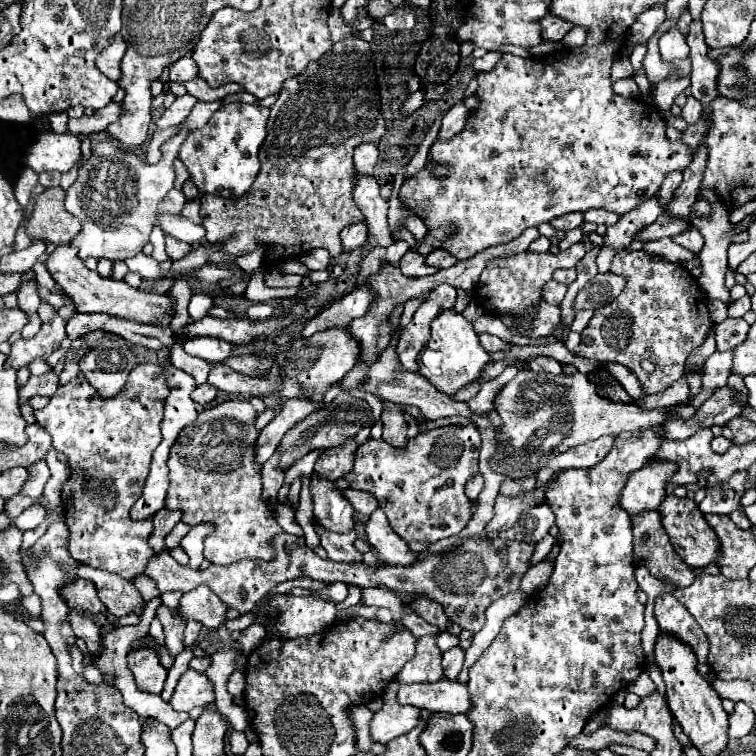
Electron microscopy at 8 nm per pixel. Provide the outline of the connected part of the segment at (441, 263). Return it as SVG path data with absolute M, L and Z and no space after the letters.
M445 249L443 251L433 251L429 257L425 257L425 261L427 261L427 265L431 265L435 269L447 269L453 263L457 263L457 259L449 251L445 251Z

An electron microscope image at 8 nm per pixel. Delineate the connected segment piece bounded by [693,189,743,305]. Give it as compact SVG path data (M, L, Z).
M705 189L703 191L703 197L712 207L711 219L695 219L695 227L699 227L699 231L703 233L705 237L705 247L699 251L699 259L701 259L701 269L703 269L703 275L697 279L699 287L707 293L707 297L711 299L719 299L723 301L725 305L731 305L731 297L729 297L729 289L723 285L723 277L725 277L725 271L728 268L728 247L731 243L732 238L743 230L743 224L732 224L729 223L729 213L730 209L727 209L725 203L721 203L721 200L717 195L715 196L714 191L710 189Z

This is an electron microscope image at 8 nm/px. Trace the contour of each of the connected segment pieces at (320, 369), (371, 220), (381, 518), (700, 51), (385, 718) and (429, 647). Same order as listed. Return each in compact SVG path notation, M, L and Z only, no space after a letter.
M335 327L329 331L315 333L309 339L295 339L291 347L283 353L281 369L285 377L297 379L299 383L303 383L303 387L315 387L315 395L311 397L311 401L321 401L327 387L343 379L343 375L347 375L353 369L353 365L359 361L359 351L359 341L349 333L349 329Z
M359 175L355 177L357 185L355 185L355 199L361 207L363 213L363 223L367 225L367 243L363 243L363 253L361 257L365 257L369 251L373 251L375 247L389 247L393 243L391 237L391 229L387 223L387 201L379 195L379 183L375 177L365 177Z
M377 509L367 527L365 527L365 535L367 541L371 543L371 547L381 553L381 561L385 561L387 565L407 565L407 563L415 563L417 555L409 551L407 543L403 539L399 539L399 535L395 535L395 531L391 531L391 525L387 523L387 517L383 515L381 509Z
M691 21L687 31L687 45L691 47L691 91L693 97L703 103L703 111L707 111L709 103L715 95L715 75L719 75L719 65L707 57L709 47L705 45L701 21Z
M395 683L387 685L381 695L383 707L373 715L369 723L369 733L373 743L389 743L391 739L405 735L415 727L415 723L419 723L421 711L417 707L399 705L395 695L397 695L397 685Z
M425 635L417 641L415 657L397 675L397 683L435 683L441 679L445 679L441 669L441 651L435 645L435 637Z

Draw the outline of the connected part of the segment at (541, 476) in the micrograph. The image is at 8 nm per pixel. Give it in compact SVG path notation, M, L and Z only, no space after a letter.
M601 437L601 439L591 441L591 443L583 443L579 447L567 449L565 453L553 457L549 461L549 465L537 473L537 485L535 487L543 487L545 483L549 483L551 475L557 471L587 469L587 467L599 463L603 459L603 455L607 455L607 451L611 449L611 443L613 443L613 437Z

